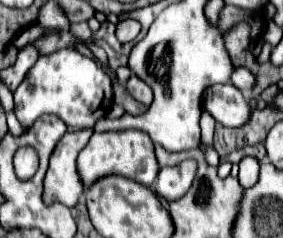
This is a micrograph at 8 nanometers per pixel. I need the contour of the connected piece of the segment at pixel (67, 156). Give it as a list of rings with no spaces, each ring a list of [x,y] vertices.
[[[74,130],[64,134],[62,140],[56,144],[44,178],[44,204],[50,206],[54,202],[60,202],[68,208],[76,206],[78,196],[84,190],[76,172],[76,156],[86,146],[90,136],[92,130]]]

